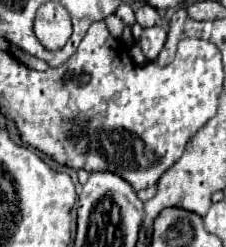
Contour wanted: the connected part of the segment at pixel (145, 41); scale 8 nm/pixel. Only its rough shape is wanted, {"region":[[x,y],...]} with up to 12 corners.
{"region":[[161,25],[143,29],[137,45],[155,61],[167,41]]}

